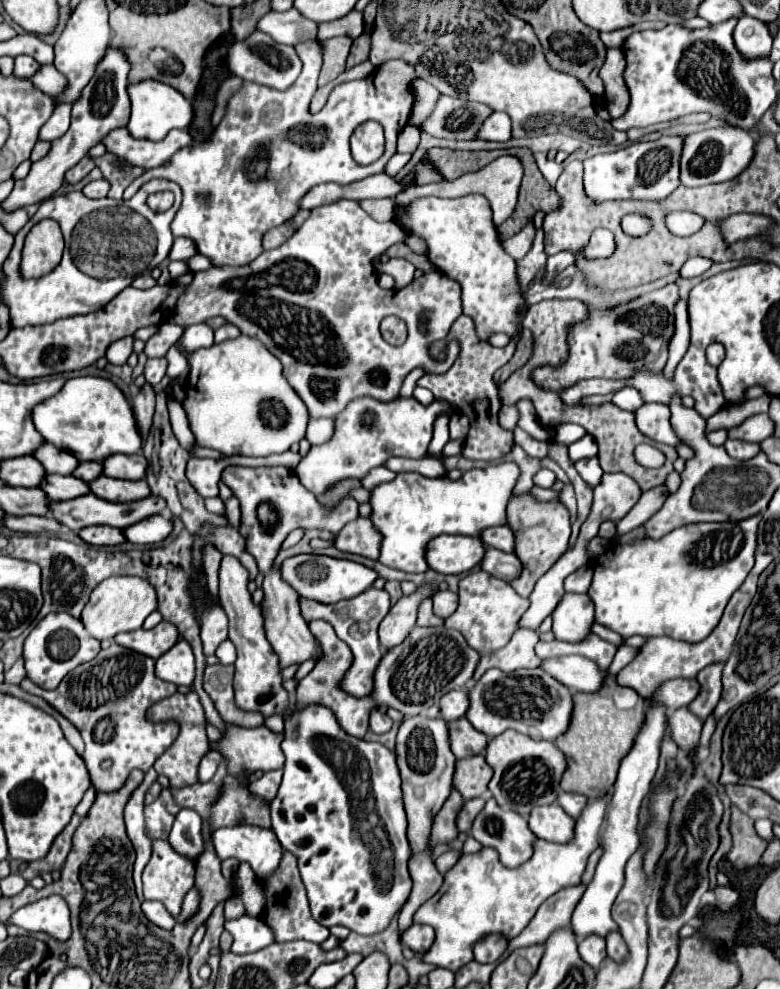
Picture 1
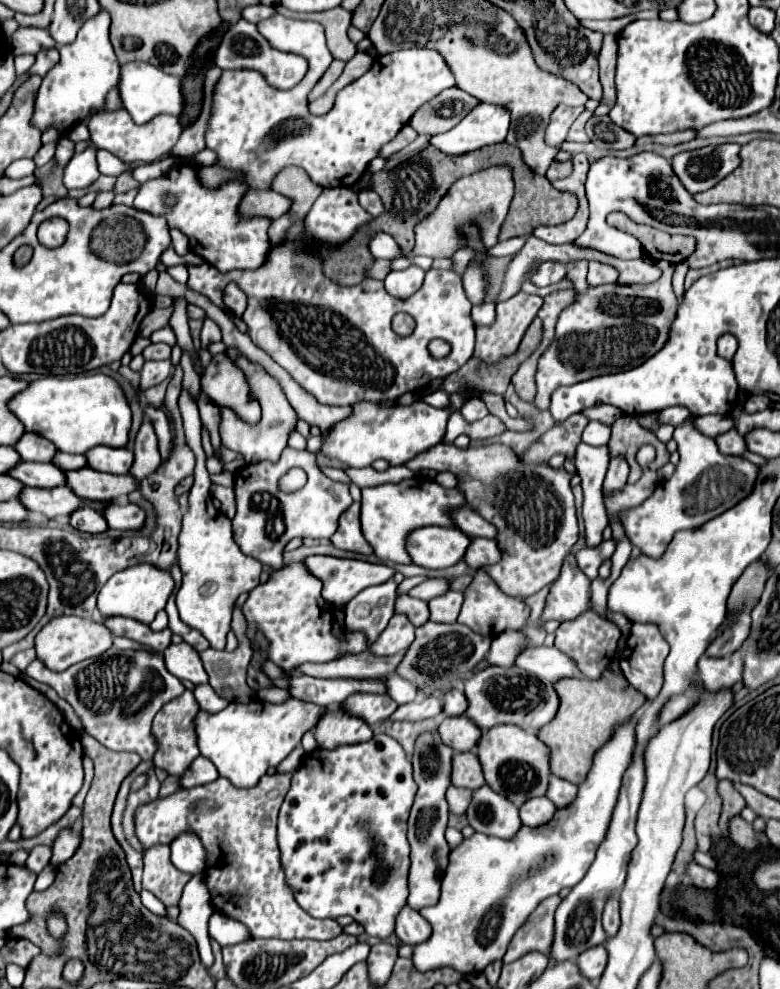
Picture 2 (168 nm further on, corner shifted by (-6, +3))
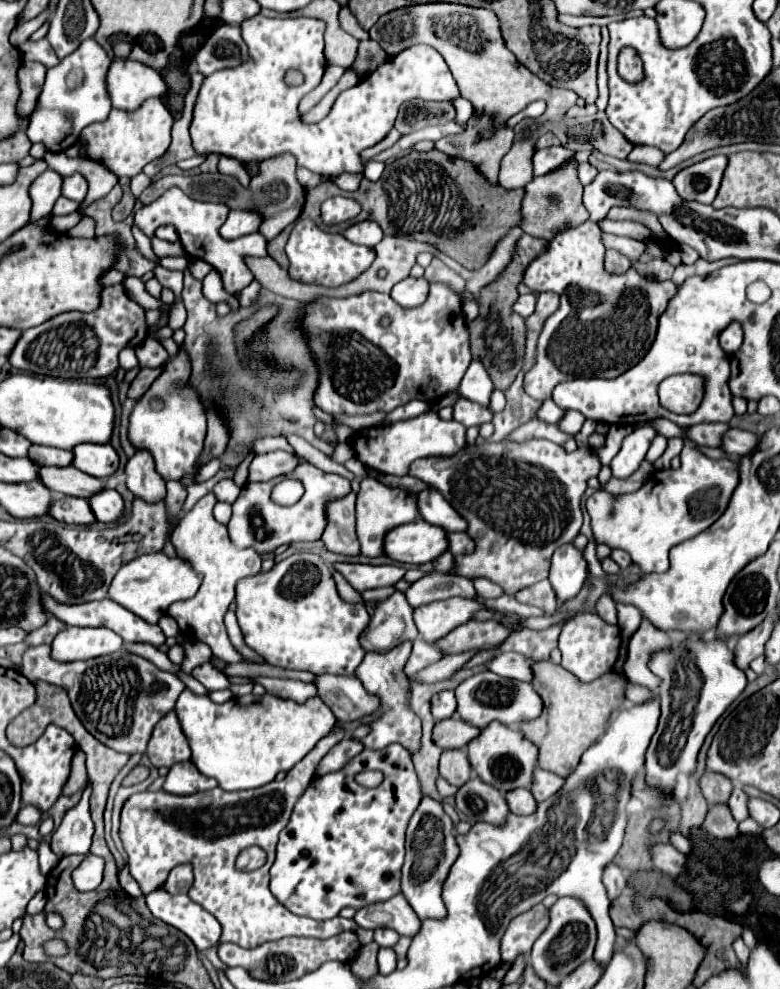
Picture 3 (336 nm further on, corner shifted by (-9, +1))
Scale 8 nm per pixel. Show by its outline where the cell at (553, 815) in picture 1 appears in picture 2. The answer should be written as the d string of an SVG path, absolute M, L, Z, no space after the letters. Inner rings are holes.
M536 797L528 799L520 807L520 819L526 827L542 827L544 823L552 821L552 815L556 815L558 807L548 797Z

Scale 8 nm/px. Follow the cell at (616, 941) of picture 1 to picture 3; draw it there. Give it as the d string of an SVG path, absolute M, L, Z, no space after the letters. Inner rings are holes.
M611 861L611 865L607 865L607 869L603 871L603 885L605 885L605 889L607 889L607 893L609 893L611 899L619 897L619 893L623 893L625 887L627 887L623 869L617 867L613 861Z

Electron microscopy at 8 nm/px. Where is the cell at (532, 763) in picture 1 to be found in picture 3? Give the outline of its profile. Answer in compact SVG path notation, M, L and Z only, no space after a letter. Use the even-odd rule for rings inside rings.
M491 721L485 729L481 729L479 737L469 741L469 763L471 769L489 785L499 789L501 793L507 793L515 787L531 787L533 769L537 767L537 747L523 737L517 729L511 729L507 725L501 725L497 721Z

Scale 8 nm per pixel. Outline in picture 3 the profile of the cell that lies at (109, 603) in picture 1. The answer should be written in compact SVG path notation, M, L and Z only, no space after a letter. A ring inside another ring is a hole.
M159 551L141 555L123 565L111 583L109 597L125 609L129 609L131 613L145 619L147 623L157 623L171 603L191 599L199 591L199 585L201 573L195 567L191 567L191 563L187 563L181 557L167 557L163 551Z

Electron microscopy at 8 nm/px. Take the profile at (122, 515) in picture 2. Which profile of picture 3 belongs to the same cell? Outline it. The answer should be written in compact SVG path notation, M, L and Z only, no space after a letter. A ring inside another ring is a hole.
M101 489L101 493L95 493L95 497L89 497L89 505L95 519L103 523L111 523L123 513L123 499L115 489Z

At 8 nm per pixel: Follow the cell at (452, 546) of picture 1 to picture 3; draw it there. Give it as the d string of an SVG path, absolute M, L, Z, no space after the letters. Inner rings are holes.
M419 519L387 531L383 551L393 561L421 565L447 551L447 537L441 527L427 525Z

